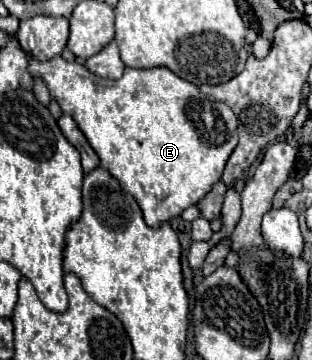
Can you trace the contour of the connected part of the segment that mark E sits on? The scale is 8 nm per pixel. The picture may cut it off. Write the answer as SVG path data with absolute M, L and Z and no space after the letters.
M56 56L50 62L28 58L28 62L30 74L42 76L62 112L70 114L88 138L100 158L100 166L106 168L120 182L120 186L136 198L146 224L152 228L180 216L184 208L202 200L212 184L220 180L224 164L238 144L234 112L224 102L204 96L196 84L178 78L168 68L126 68L120 80L104 80L92 74L86 66L66 62L62 56Z

